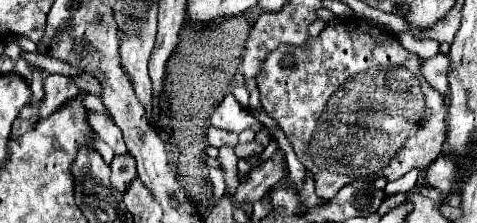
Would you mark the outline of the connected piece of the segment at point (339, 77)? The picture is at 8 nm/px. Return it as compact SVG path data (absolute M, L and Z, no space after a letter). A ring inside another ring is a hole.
M354 20L328 22L318 38L312 38L306 42L306 46L278 46L278 50L270 52L262 64L256 82L264 112L290 140L302 166L314 172L316 194L324 202L332 200L342 186L354 182L354 178L342 178L342 174L332 170L350 170L350 174L358 174L358 180L366 182L366 174L362 174L362 162L384 160L384 174L390 168L394 170L396 180L412 168L428 168L440 156L442 144L446 142L448 104L440 92L424 84L420 74L420 58L404 50L390 36L370 36L360 32ZM286 52L298 60L294 68L280 68L280 58Z

